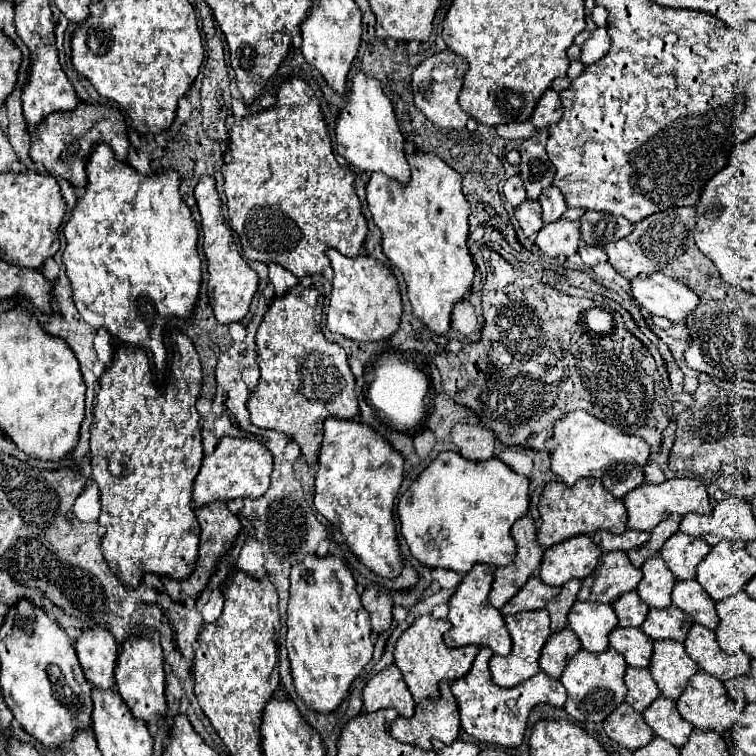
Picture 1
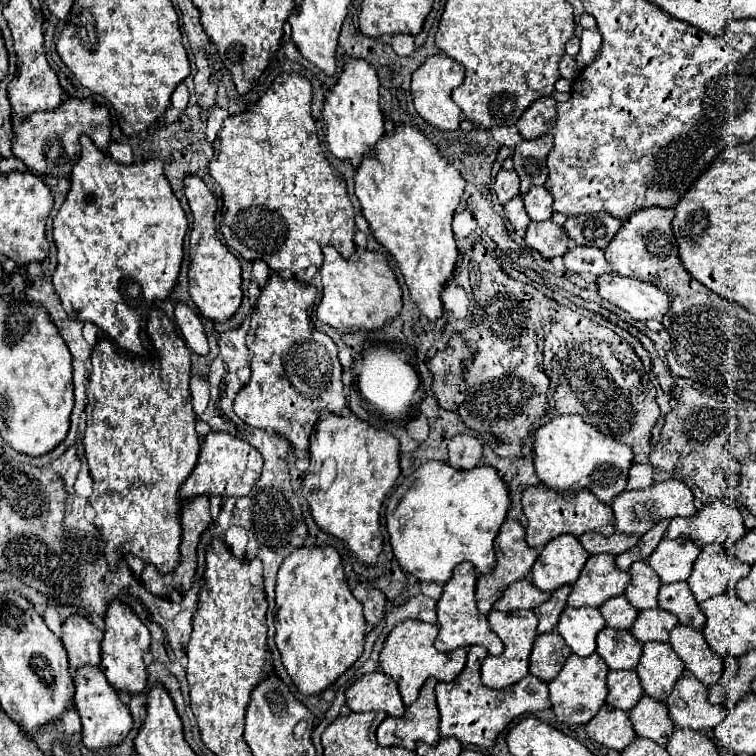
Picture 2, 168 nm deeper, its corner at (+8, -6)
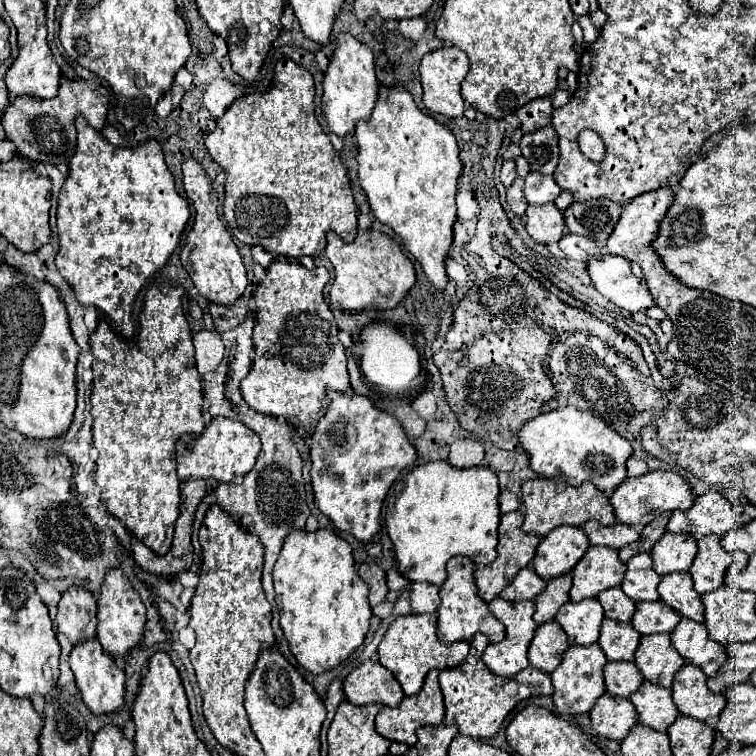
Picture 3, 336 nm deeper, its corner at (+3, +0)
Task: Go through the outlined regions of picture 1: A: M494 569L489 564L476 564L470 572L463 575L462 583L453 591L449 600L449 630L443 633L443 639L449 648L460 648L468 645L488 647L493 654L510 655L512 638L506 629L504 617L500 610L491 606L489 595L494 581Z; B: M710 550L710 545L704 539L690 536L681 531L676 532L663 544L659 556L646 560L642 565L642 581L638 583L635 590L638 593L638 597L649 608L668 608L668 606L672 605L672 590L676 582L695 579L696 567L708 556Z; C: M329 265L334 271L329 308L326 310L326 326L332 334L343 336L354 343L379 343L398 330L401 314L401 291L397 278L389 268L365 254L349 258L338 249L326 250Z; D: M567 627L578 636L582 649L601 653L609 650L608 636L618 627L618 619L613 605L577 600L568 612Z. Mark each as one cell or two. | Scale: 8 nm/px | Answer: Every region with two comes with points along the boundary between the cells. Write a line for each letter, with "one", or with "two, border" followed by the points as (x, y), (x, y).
A: one
B: two, border (660, 555), (668, 568), (677, 580)
C: one
D: one

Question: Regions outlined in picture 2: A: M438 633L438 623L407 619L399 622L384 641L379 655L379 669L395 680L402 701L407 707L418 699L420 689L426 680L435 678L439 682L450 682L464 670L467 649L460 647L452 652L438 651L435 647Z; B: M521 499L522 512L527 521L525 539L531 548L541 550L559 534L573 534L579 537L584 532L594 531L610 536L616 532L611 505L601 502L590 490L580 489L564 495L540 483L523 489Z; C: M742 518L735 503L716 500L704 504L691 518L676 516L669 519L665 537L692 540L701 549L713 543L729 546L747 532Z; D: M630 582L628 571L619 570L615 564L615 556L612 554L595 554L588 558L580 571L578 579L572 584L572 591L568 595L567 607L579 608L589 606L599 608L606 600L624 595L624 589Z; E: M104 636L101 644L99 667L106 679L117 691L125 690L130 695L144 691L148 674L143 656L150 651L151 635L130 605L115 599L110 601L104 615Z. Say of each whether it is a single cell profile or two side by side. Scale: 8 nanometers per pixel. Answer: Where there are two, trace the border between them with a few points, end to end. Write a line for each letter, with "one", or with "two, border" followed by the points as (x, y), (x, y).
A: one
B: one
C: one
D: one
E: one

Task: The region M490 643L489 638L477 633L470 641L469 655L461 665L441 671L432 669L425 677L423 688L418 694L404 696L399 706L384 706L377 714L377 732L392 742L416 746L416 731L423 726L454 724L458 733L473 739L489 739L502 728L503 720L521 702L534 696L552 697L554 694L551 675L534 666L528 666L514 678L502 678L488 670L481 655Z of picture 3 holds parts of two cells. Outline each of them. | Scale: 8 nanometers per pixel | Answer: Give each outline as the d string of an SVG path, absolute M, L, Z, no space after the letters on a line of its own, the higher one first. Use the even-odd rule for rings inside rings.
M477 633L470 641L469 655L461 665L443 669L439 674L439 684L446 708L444 725L454 724L458 733L473 739L489 739L502 728L503 720L521 702L534 696L552 697L554 694L551 675L534 666L528 666L514 678L502 678L488 670L481 655L490 643L489 638Z
M436 669L430 670L425 677L423 688L418 694L413 696L404 696L399 706L384 706L383 711L377 714L375 726L377 732L392 742L407 744L407 746L416 746L418 739L416 731L423 726L442 726L446 708L444 698L439 684L440 671Z

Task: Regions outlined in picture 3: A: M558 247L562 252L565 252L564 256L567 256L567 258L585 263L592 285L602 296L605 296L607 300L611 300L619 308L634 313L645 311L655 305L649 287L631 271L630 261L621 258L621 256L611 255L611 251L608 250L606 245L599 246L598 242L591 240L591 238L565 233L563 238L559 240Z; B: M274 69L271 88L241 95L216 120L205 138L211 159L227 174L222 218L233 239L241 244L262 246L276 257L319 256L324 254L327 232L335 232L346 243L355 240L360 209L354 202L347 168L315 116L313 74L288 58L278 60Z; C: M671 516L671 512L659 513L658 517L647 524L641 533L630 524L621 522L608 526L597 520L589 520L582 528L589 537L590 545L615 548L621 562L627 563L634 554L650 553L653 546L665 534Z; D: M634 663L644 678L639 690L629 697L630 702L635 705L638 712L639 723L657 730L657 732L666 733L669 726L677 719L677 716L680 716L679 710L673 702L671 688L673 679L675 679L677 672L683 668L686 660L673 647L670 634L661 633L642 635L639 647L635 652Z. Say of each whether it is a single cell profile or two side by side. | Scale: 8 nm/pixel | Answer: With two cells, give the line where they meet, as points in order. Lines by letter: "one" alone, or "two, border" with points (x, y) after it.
A: two, border (610, 255), (594, 256), (587, 262), (587, 265)
B: one
C: two, border (640, 533), (637, 539), (627, 543), (618, 551)
D: two, border (644, 680), (647, 679), (651, 683), (670, 689)

